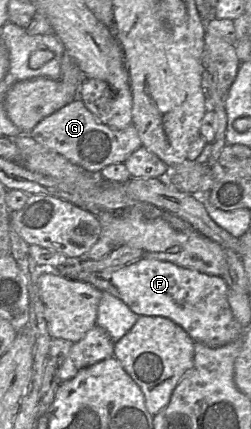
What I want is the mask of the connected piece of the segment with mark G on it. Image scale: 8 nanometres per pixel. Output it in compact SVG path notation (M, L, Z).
M80 98L43 119L30 135L42 146L91 173L100 173L111 164L124 163L134 151L142 147L134 125L122 130L112 129L101 123Z

